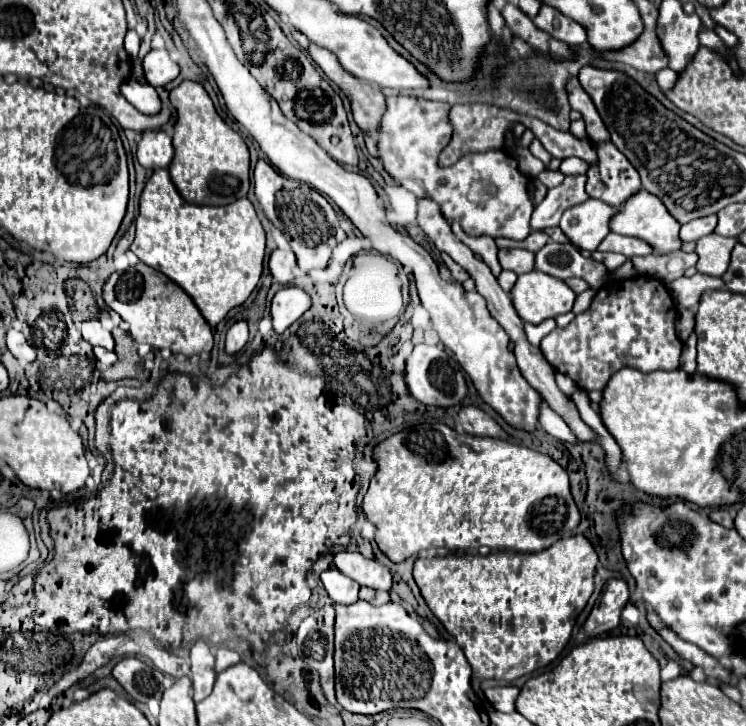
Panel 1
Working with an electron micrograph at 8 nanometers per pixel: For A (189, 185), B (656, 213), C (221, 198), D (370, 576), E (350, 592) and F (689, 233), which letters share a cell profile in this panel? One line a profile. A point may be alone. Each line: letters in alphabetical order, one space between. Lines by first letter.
A C
B
D
E
F

